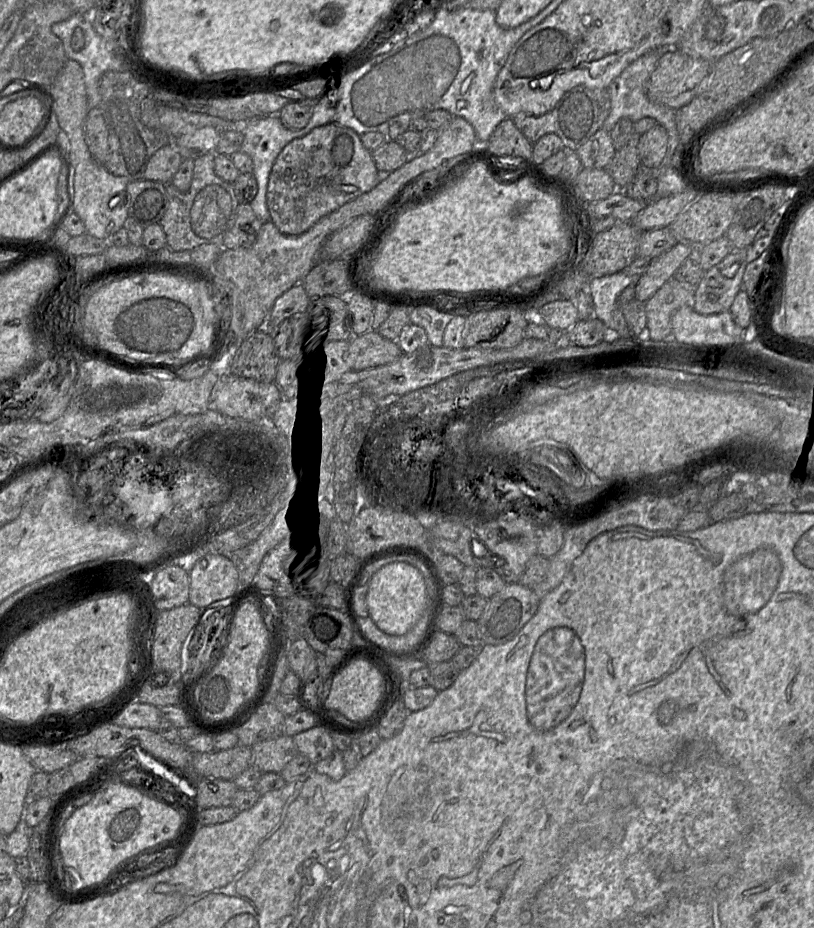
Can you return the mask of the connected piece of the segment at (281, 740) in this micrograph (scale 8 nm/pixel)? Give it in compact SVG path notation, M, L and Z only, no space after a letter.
M288 735L259 742L251 749L251 766L257 767L262 773L280 773L298 754L293 737Z

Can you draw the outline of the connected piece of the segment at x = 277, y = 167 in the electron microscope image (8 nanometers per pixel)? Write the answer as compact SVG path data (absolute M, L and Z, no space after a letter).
M335 124L315 127L286 144L269 170L266 188L269 220L283 234L301 234L325 215L370 191L382 176L372 152L364 147L354 130Z

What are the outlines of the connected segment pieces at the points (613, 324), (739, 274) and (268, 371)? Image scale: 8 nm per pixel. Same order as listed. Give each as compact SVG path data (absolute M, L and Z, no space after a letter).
M622 270L611 275L591 277L587 283L593 300L593 315L600 319L613 335L634 337L618 307L618 297L637 278Z
M732 249L718 264L704 272L694 295L693 309L703 315L729 311L741 290L747 266L747 249Z
M255 330L238 345L229 374L255 381L274 382L279 356L267 330Z

